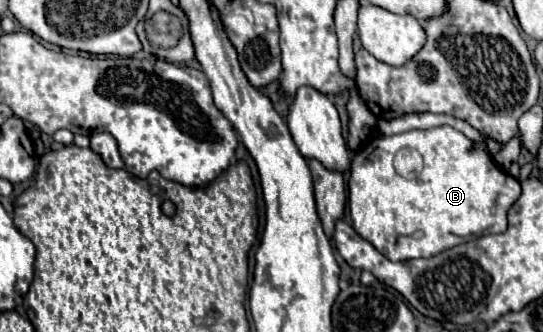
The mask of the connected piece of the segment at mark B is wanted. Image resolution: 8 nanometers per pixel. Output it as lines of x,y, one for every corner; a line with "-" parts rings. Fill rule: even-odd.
439,126
431,130
411,130
393,136
373,136
365,142
353,158
349,176
349,210
355,232
371,242
389,260
409,260
435,256
453,246
449,234
459,238
473,238
483,234
499,234
507,230
507,210
519,198
519,182
495,166
493,158
487,154
483,142
473,142
465,134
451,126
-
401,148
415,148
421,152
425,166
415,180
399,176
393,168
393,156

